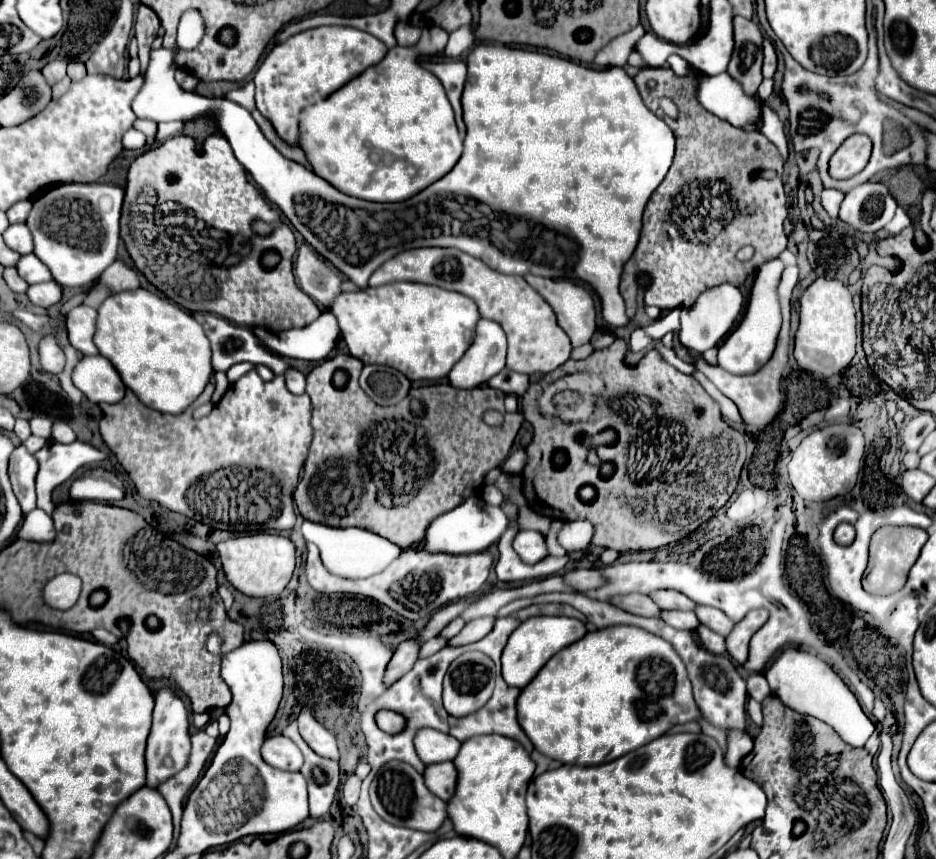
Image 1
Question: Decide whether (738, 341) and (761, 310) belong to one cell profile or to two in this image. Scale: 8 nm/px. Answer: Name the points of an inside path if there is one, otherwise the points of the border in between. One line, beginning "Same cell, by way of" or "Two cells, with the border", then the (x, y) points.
Same cell, by way of (756, 329)

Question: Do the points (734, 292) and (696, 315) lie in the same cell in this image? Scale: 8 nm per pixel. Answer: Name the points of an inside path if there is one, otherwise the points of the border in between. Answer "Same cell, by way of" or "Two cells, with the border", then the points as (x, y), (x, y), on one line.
Same cell, by way of (715, 304)

